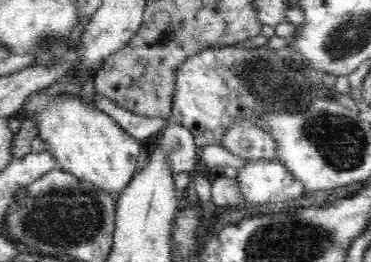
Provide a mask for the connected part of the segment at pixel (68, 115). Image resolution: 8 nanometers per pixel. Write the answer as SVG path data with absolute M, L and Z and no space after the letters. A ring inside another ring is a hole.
M36 95L30 98L28 108L38 122L37 136L45 140L47 152L56 158L64 172L71 172L80 180L98 185L98 192L116 199L136 172L142 143L130 136L108 114L89 105L75 95Z

